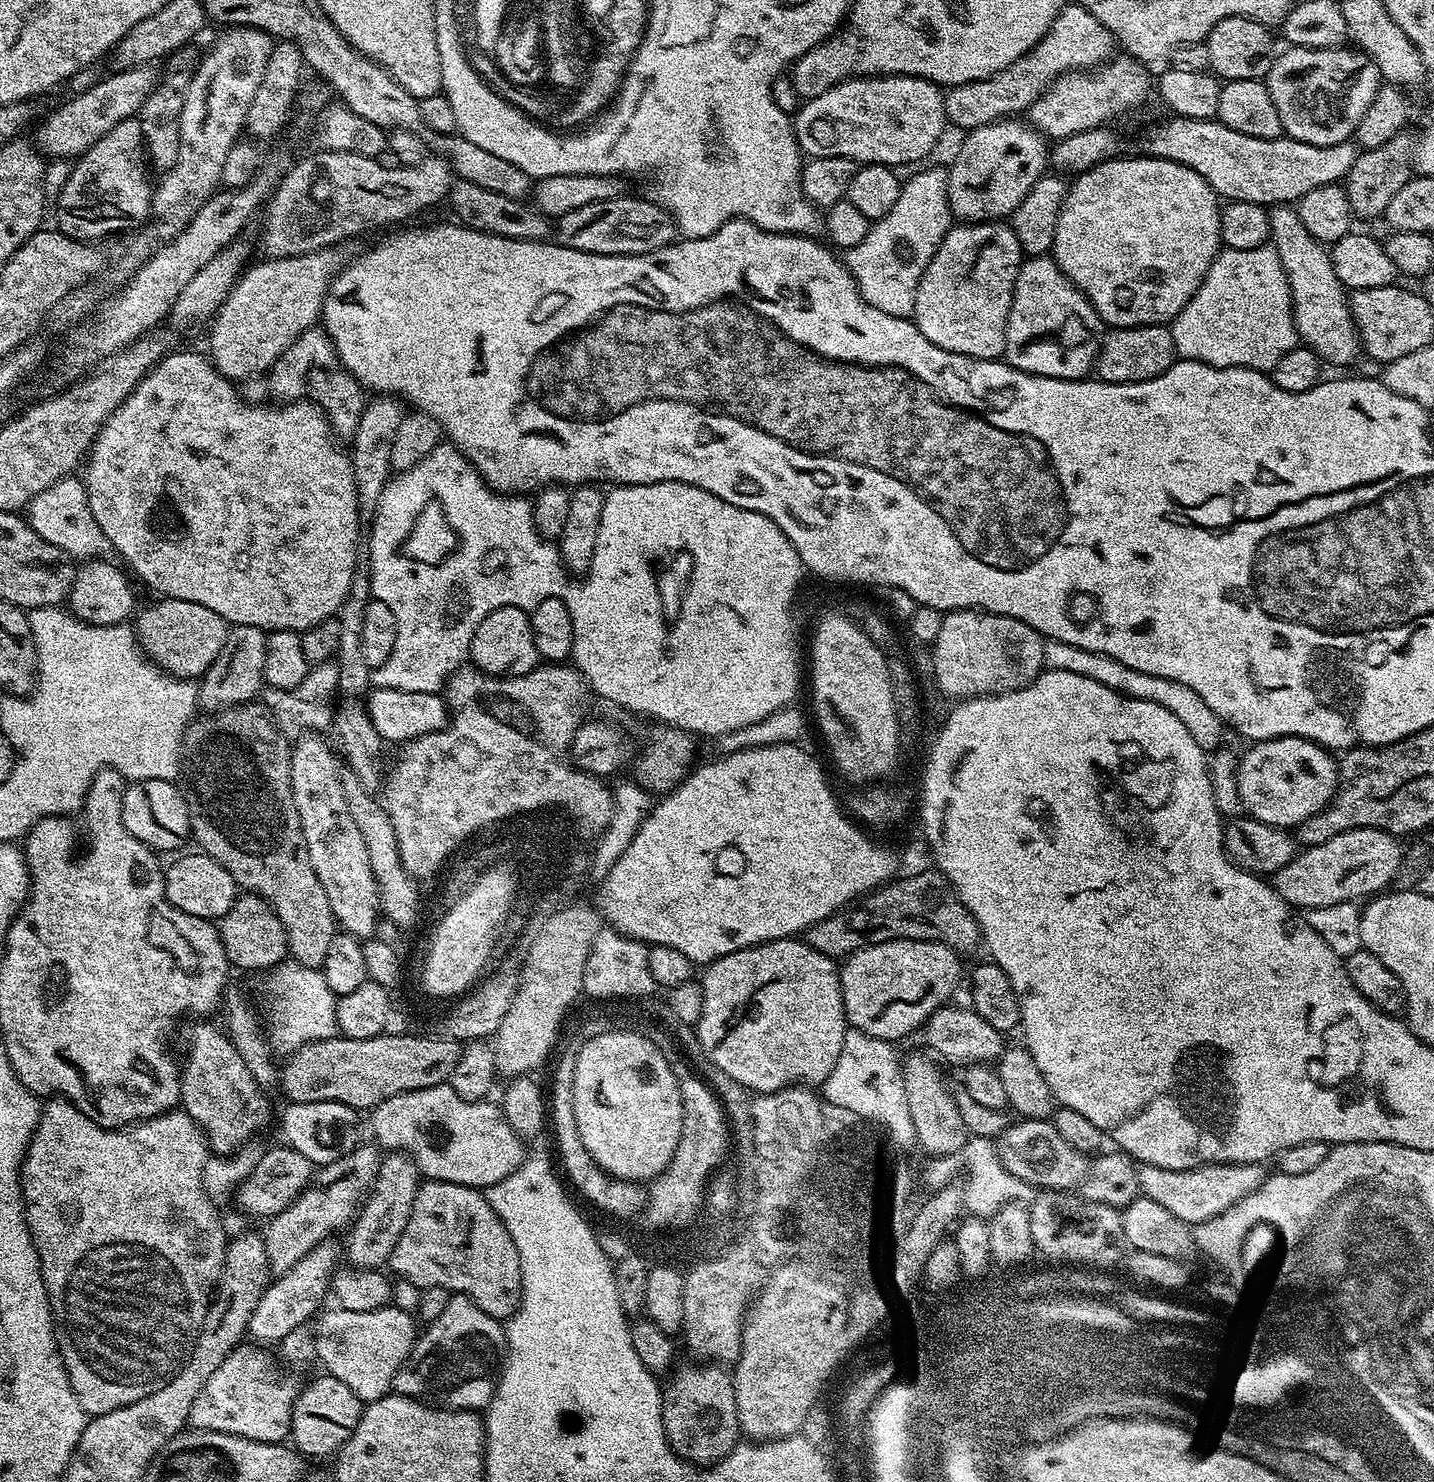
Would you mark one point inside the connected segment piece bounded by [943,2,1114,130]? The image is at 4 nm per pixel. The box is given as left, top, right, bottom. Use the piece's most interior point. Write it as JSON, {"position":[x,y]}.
{"position":[1075,40]}

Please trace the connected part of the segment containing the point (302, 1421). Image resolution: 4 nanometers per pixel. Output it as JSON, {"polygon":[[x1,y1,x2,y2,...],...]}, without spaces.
{"polygon":[[320,1374,317,1380,312,1380,308,1385,299,1389,296,1405,292,1407,291,1443,297,1452,305,1457,328,1456,339,1452,340,1448,350,1438,350,1434,358,1426,360,1416,365,1405,346,1386,346,1382,338,1382,338,1378,327,1374]]}

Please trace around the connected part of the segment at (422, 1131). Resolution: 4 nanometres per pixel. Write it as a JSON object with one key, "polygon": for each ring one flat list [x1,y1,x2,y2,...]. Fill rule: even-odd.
{"polygon":[[448,1082,386,1098,370,1112,375,1143,384,1150,405,1152,420,1167,421,1177,428,1180,445,1180,467,1188,486,1190,510,1175,526,1158,525,1141,513,1130,510,1122,506,1122,499,1107,488,1103,487,1099,463,1100]]}

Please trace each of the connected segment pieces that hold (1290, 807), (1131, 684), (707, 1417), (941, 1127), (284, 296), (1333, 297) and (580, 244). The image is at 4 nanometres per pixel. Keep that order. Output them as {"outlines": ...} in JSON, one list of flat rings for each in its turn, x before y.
{"outlines":[[[1283,736,1253,743,1249,748,1245,756,1239,757,1237,782,1243,811,1252,819,1292,830,1327,808,1336,797,1341,778,1338,760,1322,745,1306,738]],[[1045,639,1044,642,1044,668,1050,672,1066,670,1070,674,1082,674,1082,678,1094,678,1094,682,1102,682,1102,686,1110,686,1110,690,1121,692,1124,696,1146,702,1158,702,1158,706,1166,706,1166,710,1170,710,1170,714,1177,716,1182,726,1190,730,1194,742,1198,742,1198,746,1205,749,1215,750,1225,743,1226,726,1220,721,1218,714,1214,714,1214,710,1206,706,1205,700,1198,698,1198,694,1194,694,1194,690,1190,690,1190,686,1182,682,1158,678,1154,674,1142,674,1142,670,1122,666,1122,662,1106,654,1094,654,1090,650,1082,650,1082,646,1070,646,1066,642,1050,639]],[[696,1364,677,1367,672,1380,663,1387,663,1429,676,1456,682,1457,685,1463,707,1466,731,1453,740,1431,732,1374,718,1364]],[[927,1051,924,1052,912,1052,908,1057,903,1057,902,1082,906,1086,907,1102,919,1147,925,1148,929,1157,941,1158,962,1150,962,1146,969,1140,970,1130,964,1125,953,1089,948,1089,948,1084,940,1073,941,1065]],[[335,247,319,248,316,252,301,256,278,258,277,260,264,258,261,259,261,264,253,263,244,269,240,279,230,290,230,294,224,299,223,306,215,313,214,319,211,321,212,329,208,332,207,355,213,366,224,377,233,382,239,382,250,375,267,373,271,369,272,363,307,328,313,327,321,319,329,283,341,263,340,256,336,251]],[[1276,206,1269,211,1271,247,1282,258,1282,270,1290,282,1292,313,1296,323,1297,337,1311,348,1321,361,1332,364,1352,364,1361,359,1362,345,1356,319,1352,316,1349,293,1344,283,1334,274,1329,249,1306,230,1295,207]],[[621,194,615,200,578,206,578,210,570,210,570,214,559,217,557,224,560,225,557,228,555,225,554,232,560,235,557,236,559,243,565,248,603,256,645,256,648,252,665,248,678,236,672,215,659,203,649,200]]]}

